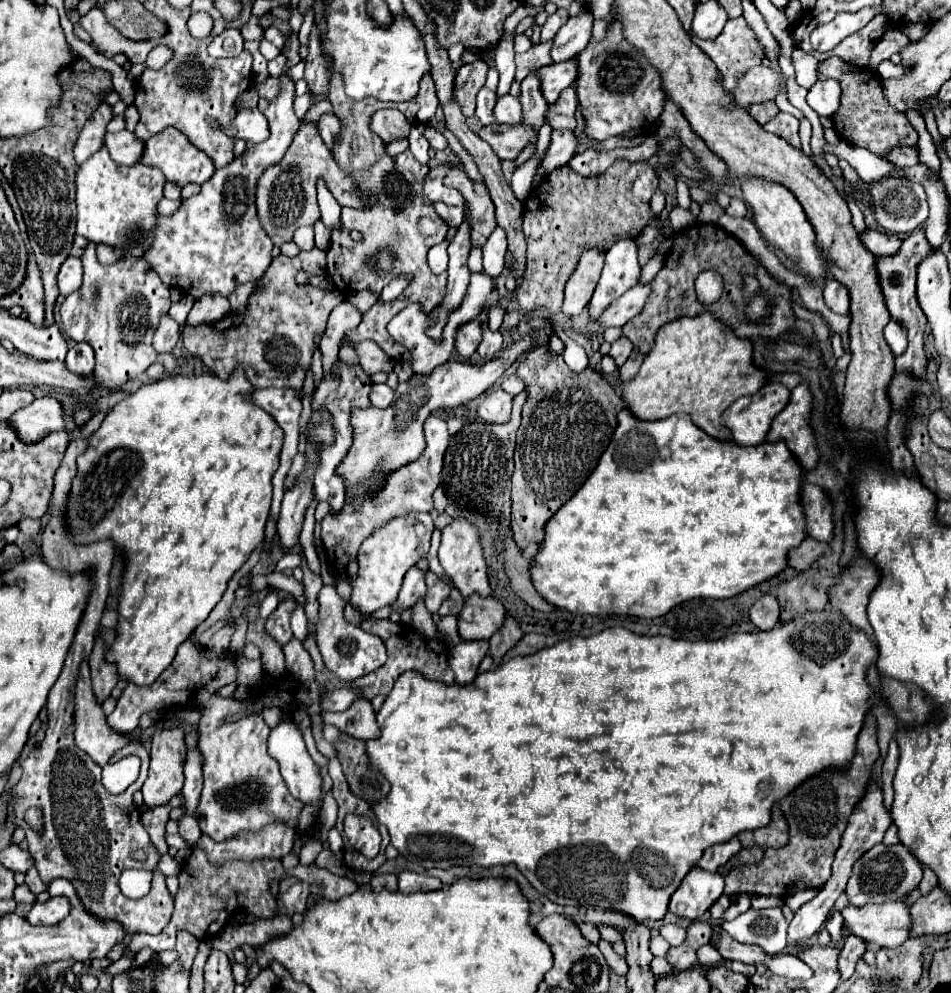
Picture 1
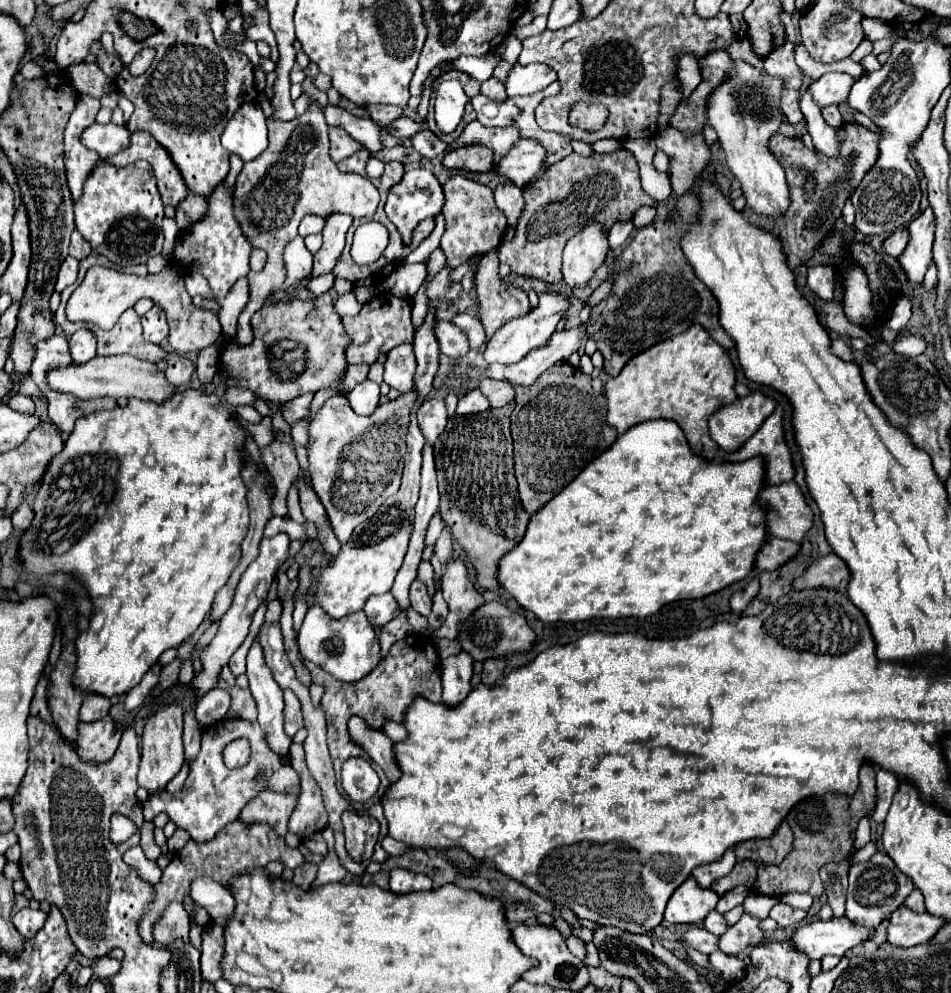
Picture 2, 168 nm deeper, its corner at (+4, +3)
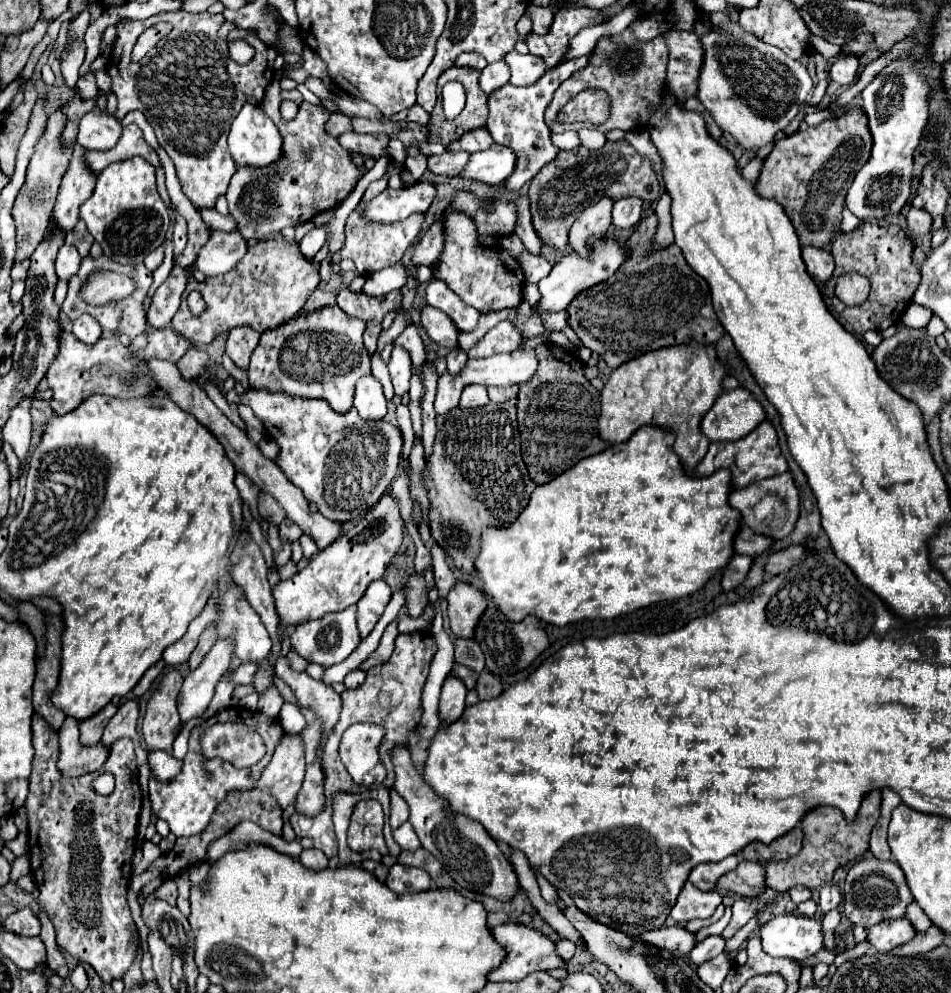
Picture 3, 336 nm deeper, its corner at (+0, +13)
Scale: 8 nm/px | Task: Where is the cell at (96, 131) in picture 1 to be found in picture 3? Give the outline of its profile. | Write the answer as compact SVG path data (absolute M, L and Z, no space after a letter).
M73 142L73 156L67 166L67 172L63 174L57 204L53 208L53 218L65 232L69 232L77 224L79 206L93 194L95 188L97 176L87 170L87 164L83 164L85 152L87 150L83 150L83 146Z

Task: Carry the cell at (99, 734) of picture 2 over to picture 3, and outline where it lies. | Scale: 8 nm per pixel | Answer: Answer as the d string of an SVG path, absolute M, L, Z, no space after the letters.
M67 718L59 730L59 770L65 776L81 776L97 772L109 758L109 748L97 742L95 746L83 746L79 738L79 722Z

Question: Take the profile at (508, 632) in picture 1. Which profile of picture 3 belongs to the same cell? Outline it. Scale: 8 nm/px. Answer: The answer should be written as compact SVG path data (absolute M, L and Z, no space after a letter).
M483 670L479 674L479 680L477 680L477 694L479 698L491 698L491 696L499 696L503 690L501 682L497 676L493 676L489 670Z

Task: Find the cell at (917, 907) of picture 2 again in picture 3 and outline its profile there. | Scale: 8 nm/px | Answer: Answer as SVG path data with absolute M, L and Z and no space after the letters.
M911 902L907 906L907 918L911 920L911 924L915 926L917 932L925 932L931 926L931 920L923 914L923 910L919 910L919 904L915 904L915 902Z

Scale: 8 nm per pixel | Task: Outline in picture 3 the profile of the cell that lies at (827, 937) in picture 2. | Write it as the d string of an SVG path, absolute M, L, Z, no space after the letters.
M783 914L771 918L759 932L763 950L771 956L787 956L795 960L807 960L825 950L825 932L821 920L809 916Z

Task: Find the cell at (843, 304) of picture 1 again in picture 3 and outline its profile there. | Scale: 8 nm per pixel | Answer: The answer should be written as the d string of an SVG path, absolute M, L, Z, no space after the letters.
M805 246L803 248L803 262L807 266L807 272L811 274L811 278L819 280L819 282L829 282L835 262L831 258L831 254L823 248L813 248L813 246Z

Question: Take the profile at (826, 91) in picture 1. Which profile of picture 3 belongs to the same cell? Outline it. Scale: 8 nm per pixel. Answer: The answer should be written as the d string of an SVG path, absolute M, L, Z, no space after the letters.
M847 56L847 58L843 58L843 60L839 60L839 62L835 62L833 66L831 66L831 80L835 82L835 84L839 84L839 86L849 86L853 80L855 80L855 76L857 76L857 68L859 68L859 62L857 62L857 58L853 58L853 56Z

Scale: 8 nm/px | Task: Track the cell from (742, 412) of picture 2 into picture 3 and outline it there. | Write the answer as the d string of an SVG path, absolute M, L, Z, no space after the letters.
M745 388L723 392L701 420L709 440L739 440L765 420L761 402Z

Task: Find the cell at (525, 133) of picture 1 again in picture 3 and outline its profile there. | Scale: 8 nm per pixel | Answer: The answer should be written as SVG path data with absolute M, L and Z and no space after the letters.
M459 150L459 152L445 152L441 156L429 156L429 170L433 170L435 174L445 174L445 176L457 176L461 174L463 166L467 166L469 160L469 152Z

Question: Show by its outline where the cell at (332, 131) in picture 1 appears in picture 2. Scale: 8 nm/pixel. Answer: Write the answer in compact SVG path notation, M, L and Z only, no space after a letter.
M329 128L329 140L331 140L331 158L333 162L341 162L349 158L353 152L363 148L359 142L351 140L341 128Z

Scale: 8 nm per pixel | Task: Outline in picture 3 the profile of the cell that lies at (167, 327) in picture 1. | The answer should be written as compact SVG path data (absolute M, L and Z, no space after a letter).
M175 266L169 274L169 278L155 290L149 312L147 312L147 322L151 328L167 328L169 322L173 320L181 294L187 284L187 270L181 266Z

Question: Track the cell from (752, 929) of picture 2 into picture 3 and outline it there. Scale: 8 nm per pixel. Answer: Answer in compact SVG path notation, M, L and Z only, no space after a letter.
M707 936L705 940L701 940L689 954L693 964L703 964L715 956L719 956L725 950L725 938L723 936Z

